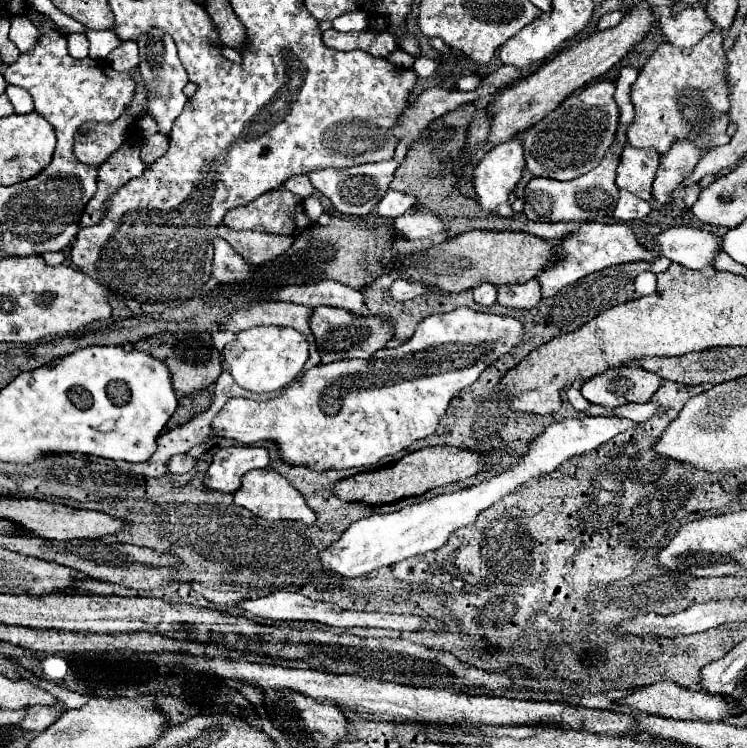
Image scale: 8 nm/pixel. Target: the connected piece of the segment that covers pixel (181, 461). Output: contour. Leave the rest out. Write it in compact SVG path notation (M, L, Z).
M176 455L172 461L168 461L168 471L170 473L188 473L196 465L196 459L190 455Z

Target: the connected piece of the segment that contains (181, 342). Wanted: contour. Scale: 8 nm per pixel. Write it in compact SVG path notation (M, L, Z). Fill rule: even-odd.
M158 333L158 335L136 341L134 349L138 349L138 351L142 349L142 351L162 359L172 373L174 389L184 395L210 387L222 373L222 357L220 357L218 349L214 347L214 341L208 333Z

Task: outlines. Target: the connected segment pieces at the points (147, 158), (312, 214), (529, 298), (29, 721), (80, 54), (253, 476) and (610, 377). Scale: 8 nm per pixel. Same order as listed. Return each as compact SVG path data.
M152 135L152 137L146 137L144 143L142 143L142 161L146 165L152 165L156 159L160 159L168 149L168 137L164 135Z
M306 197L304 199L304 207L306 207L306 213L308 213L308 217L312 221L316 221L324 213L324 207L322 207L322 203L320 203L318 197Z
M538 279L498 287L498 303L506 307L532 309L540 299L542 299L542 291L540 291Z
M60 699L52 707L34 705L32 709L28 709L28 715L20 723L20 727L26 729L26 731L44 731L44 729L48 729L48 725L52 725L54 721L58 721L58 717L62 715L62 711L64 711L64 703Z
M72 33L68 35L68 53L74 57L74 59L84 59L88 57L88 39L84 33Z
M272 469L248 471L242 477L242 487L234 493L234 503L266 521L300 521L306 527L312 527L316 521L316 513L306 505L304 497L280 473Z
M624 365L592 377L580 391L590 403L614 409L626 403L648 403L660 385L662 379L656 373L636 365Z

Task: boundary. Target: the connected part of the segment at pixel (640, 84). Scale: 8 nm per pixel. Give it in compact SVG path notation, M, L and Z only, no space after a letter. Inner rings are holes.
M720 31L706 33L702 41L690 49L662 43L640 69L630 91L636 117L628 127L628 143L636 149L656 149L658 155L664 155L680 139L696 143L702 151L726 145L730 141L726 135L728 95L726 55Z

